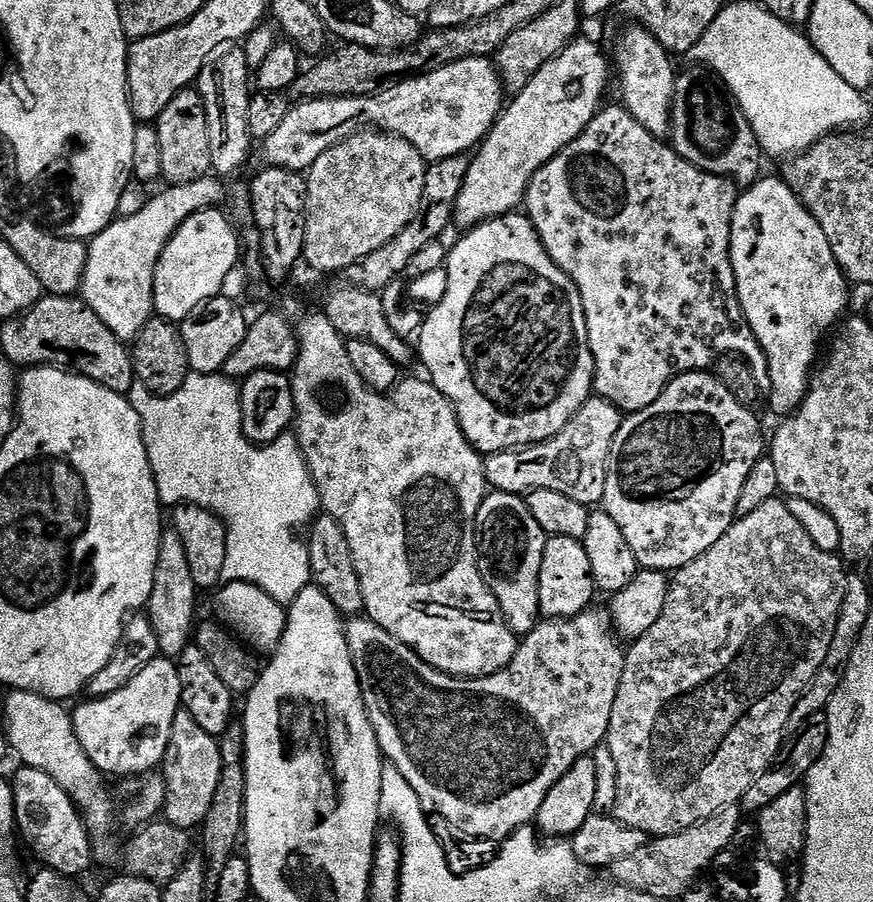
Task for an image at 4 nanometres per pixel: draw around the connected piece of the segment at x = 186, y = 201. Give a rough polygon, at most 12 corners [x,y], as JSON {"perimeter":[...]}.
{"perimeter":[[209,174],[149,195],[88,244],[82,299],[135,341],[154,274],[194,214],[223,205]]}

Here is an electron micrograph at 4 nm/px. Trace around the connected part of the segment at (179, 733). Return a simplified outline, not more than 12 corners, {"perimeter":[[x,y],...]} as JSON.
{"perimeter":[[189,712],[170,730],[163,819],[199,829],[222,768],[219,739]]}

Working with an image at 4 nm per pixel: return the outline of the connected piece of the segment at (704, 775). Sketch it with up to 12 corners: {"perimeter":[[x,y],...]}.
{"perimeter":[[777,498],[670,582],[606,750],[684,832],[777,763],[850,572]]}

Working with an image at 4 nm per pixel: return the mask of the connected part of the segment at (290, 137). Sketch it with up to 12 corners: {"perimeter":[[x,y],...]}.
{"perimeter":[[495,63],[289,107],[259,163],[304,174],[356,132],[425,161],[471,153],[505,107]]}

